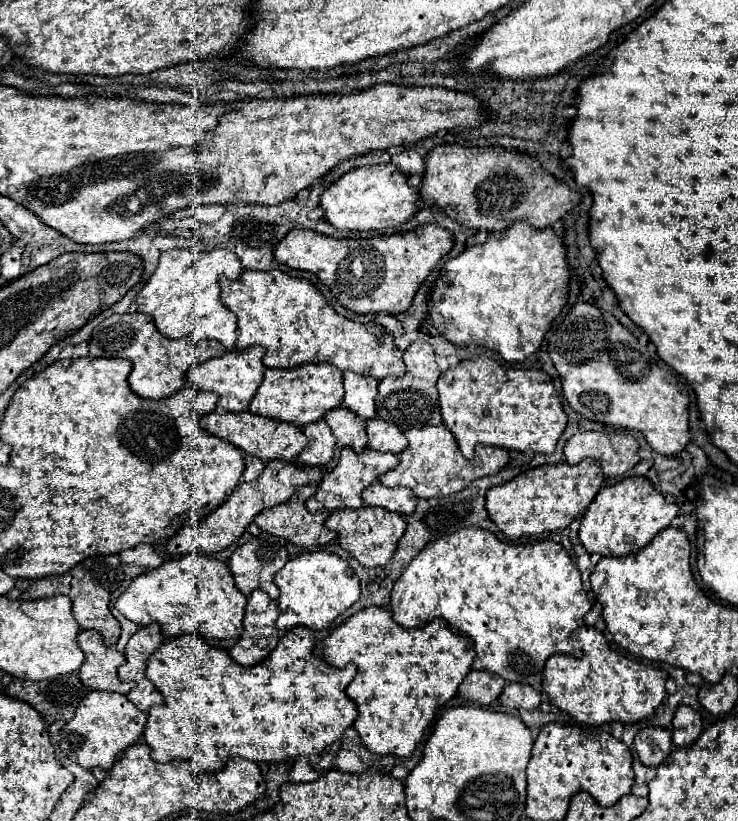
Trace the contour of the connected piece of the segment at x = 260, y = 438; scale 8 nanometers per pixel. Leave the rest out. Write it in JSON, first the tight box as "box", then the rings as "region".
{"box":[202,412,306,462],"region":[[[210,412],[202,418],[202,428],[208,432],[214,432],[214,436],[220,436],[224,440],[228,440],[230,444],[238,446],[242,452],[256,456],[264,462],[280,458],[280,460],[294,460],[294,456],[298,456],[304,446],[306,446],[306,436],[304,432],[288,422],[282,420],[272,420],[272,418],[264,418],[264,416],[256,416],[250,412],[238,412],[238,414],[228,414],[228,412]]]}

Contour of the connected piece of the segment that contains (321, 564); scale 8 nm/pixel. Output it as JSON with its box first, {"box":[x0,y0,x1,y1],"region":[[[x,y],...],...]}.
{"box":[276,552,360,630],"region":[[[304,552],[288,560],[276,574],[276,584],[280,588],[280,616],[276,620],[278,630],[290,630],[294,626],[306,626],[310,630],[328,628],[332,620],[350,608],[360,596],[360,582],[348,562],[330,552]]]}

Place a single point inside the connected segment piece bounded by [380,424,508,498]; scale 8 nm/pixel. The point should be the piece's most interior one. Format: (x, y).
(431, 466)

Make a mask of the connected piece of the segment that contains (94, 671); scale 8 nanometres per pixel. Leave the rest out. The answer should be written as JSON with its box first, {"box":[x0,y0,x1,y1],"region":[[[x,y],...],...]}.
{"box":[78,630,134,694],"region":[[[82,630],[78,634],[78,646],[86,654],[80,666],[80,680],[90,690],[108,690],[118,694],[128,694],[134,682],[120,682],[118,666],[126,662],[124,654],[102,642],[96,630]]]}

